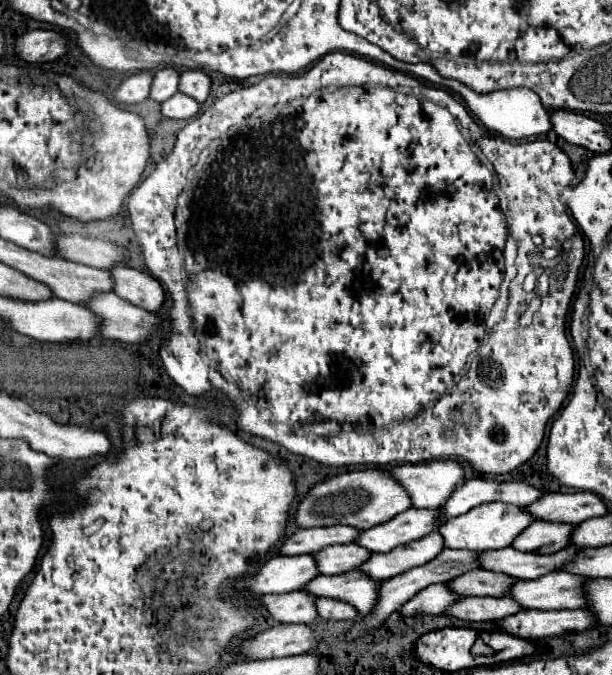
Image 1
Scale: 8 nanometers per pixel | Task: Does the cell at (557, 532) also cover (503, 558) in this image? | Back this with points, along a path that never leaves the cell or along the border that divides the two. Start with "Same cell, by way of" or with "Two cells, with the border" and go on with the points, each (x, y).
Two cells, with the border (511, 546), (514, 550), (517, 550), (518, 552), (529, 552), (548, 556), (556, 552), (561, 552), (565, 547), (569, 546)

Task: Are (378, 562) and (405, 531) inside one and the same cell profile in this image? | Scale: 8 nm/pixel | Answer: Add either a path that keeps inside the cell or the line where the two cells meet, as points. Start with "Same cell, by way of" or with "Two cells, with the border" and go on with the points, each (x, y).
Two cells, with the border (370, 554), (388, 553), (393, 551), (394, 548), (412, 543), (414, 540), (428, 535), (431, 531), (438, 530)

